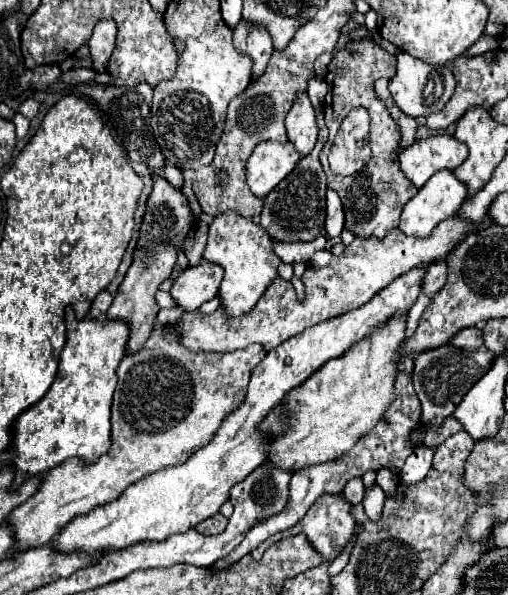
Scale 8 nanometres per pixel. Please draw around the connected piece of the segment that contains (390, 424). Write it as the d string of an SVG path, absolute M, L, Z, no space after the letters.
M405 372L397 374L395 380L395 400L389 404L387 412L381 416L381 420L377 422L377 426L363 438L359 438L359 442L353 446L353 450L349 450L349 454L343 454L341 458L333 460L333 462L325 462L325 464L317 464L317 466L307 466L305 470L297 470L293 472L293 478L289 482L289 502L287 506L279 512L273 514L269 518L259 520L247 534L245 540L225 558L217 560L211 570L227 570L229 566L233 566L235 562L239 562L245 554L249 554L251 550L255 550L261 542L265 542L269 536L283 532L291 526L295 526L309 510L309 506L323 494L339 494L343 490L343 486L347 484L349 478L355 476L363 476L367 470L379 470L379 468L389 468L389 470L401 470L401 466L405 464L407 456L413 452L413 446L409 444L409 432L413 428L421 426L421 404L419 398L413 390L413 382L411 375Z

